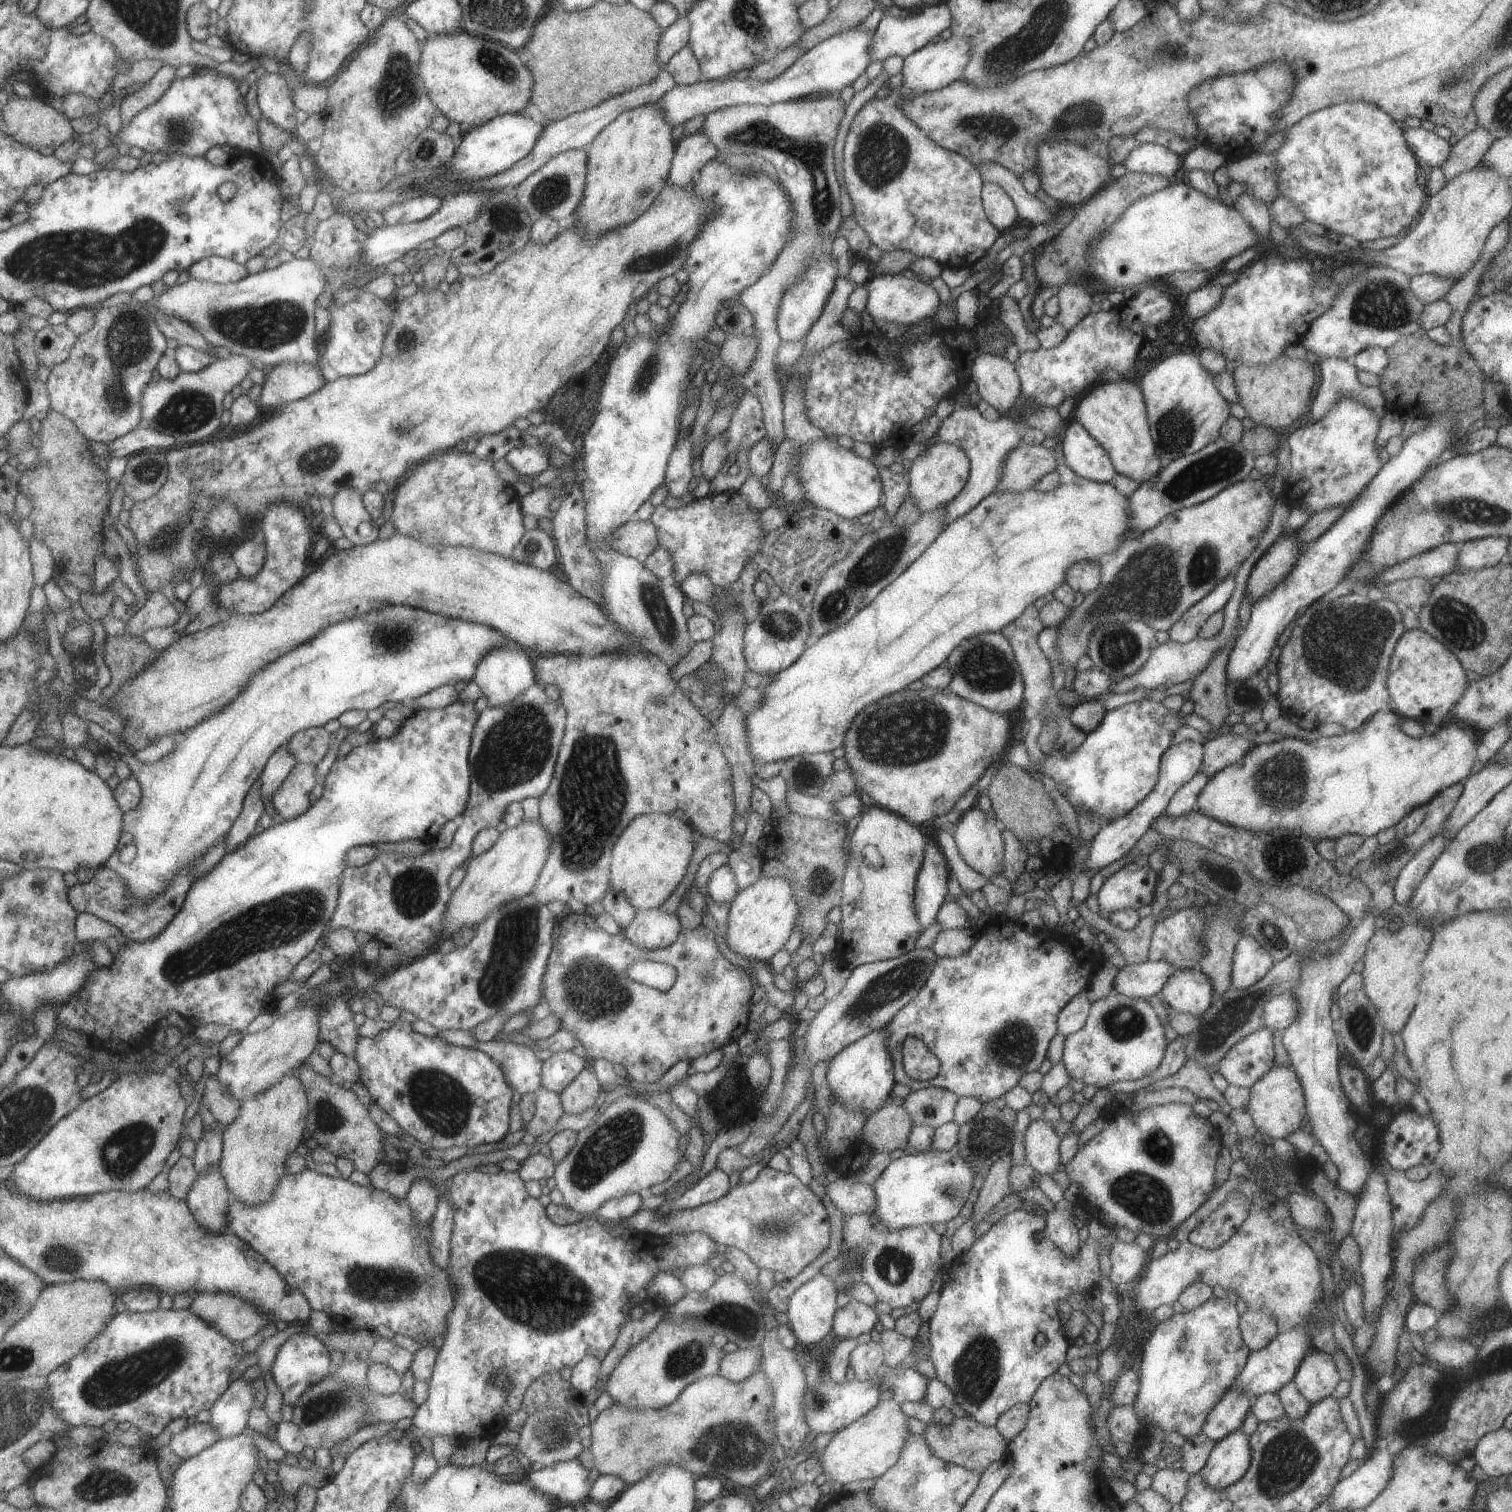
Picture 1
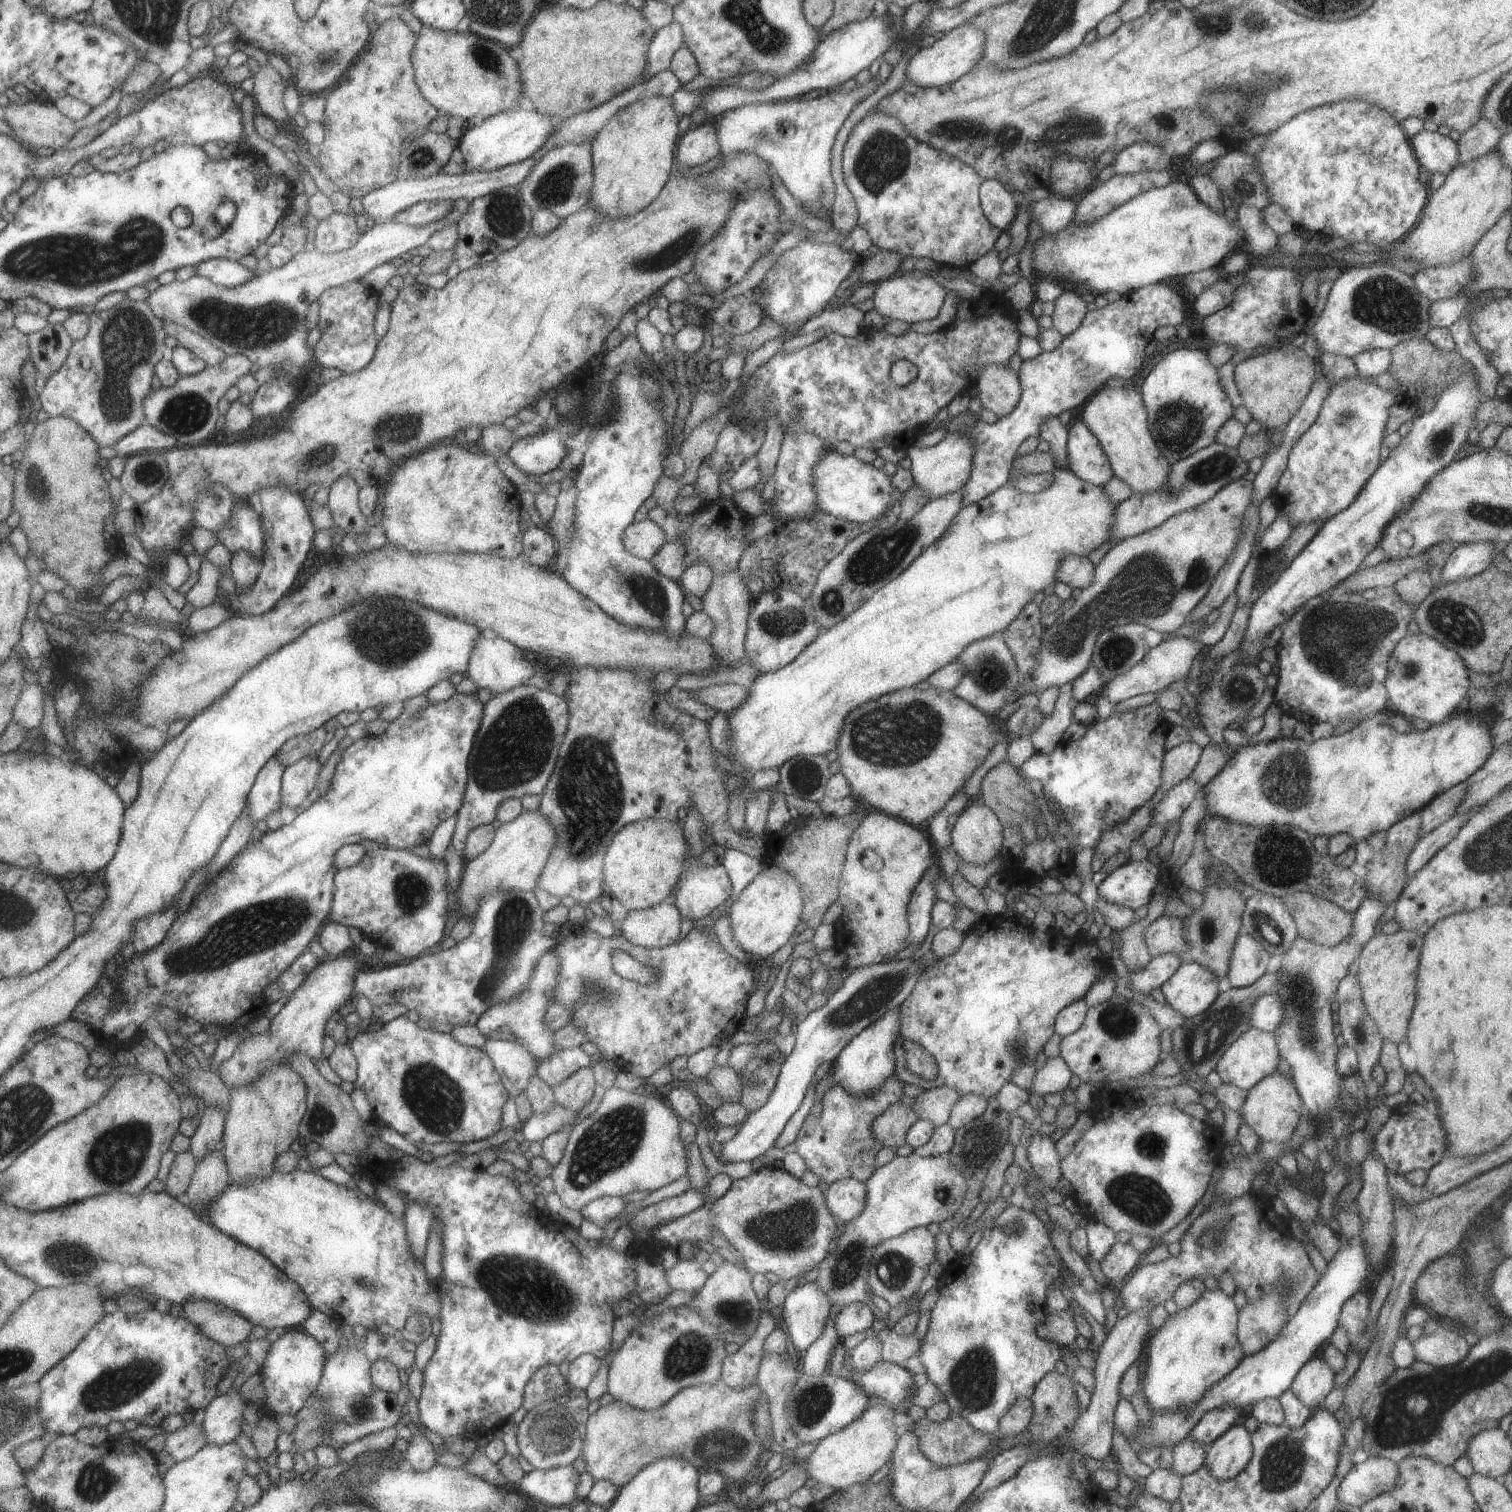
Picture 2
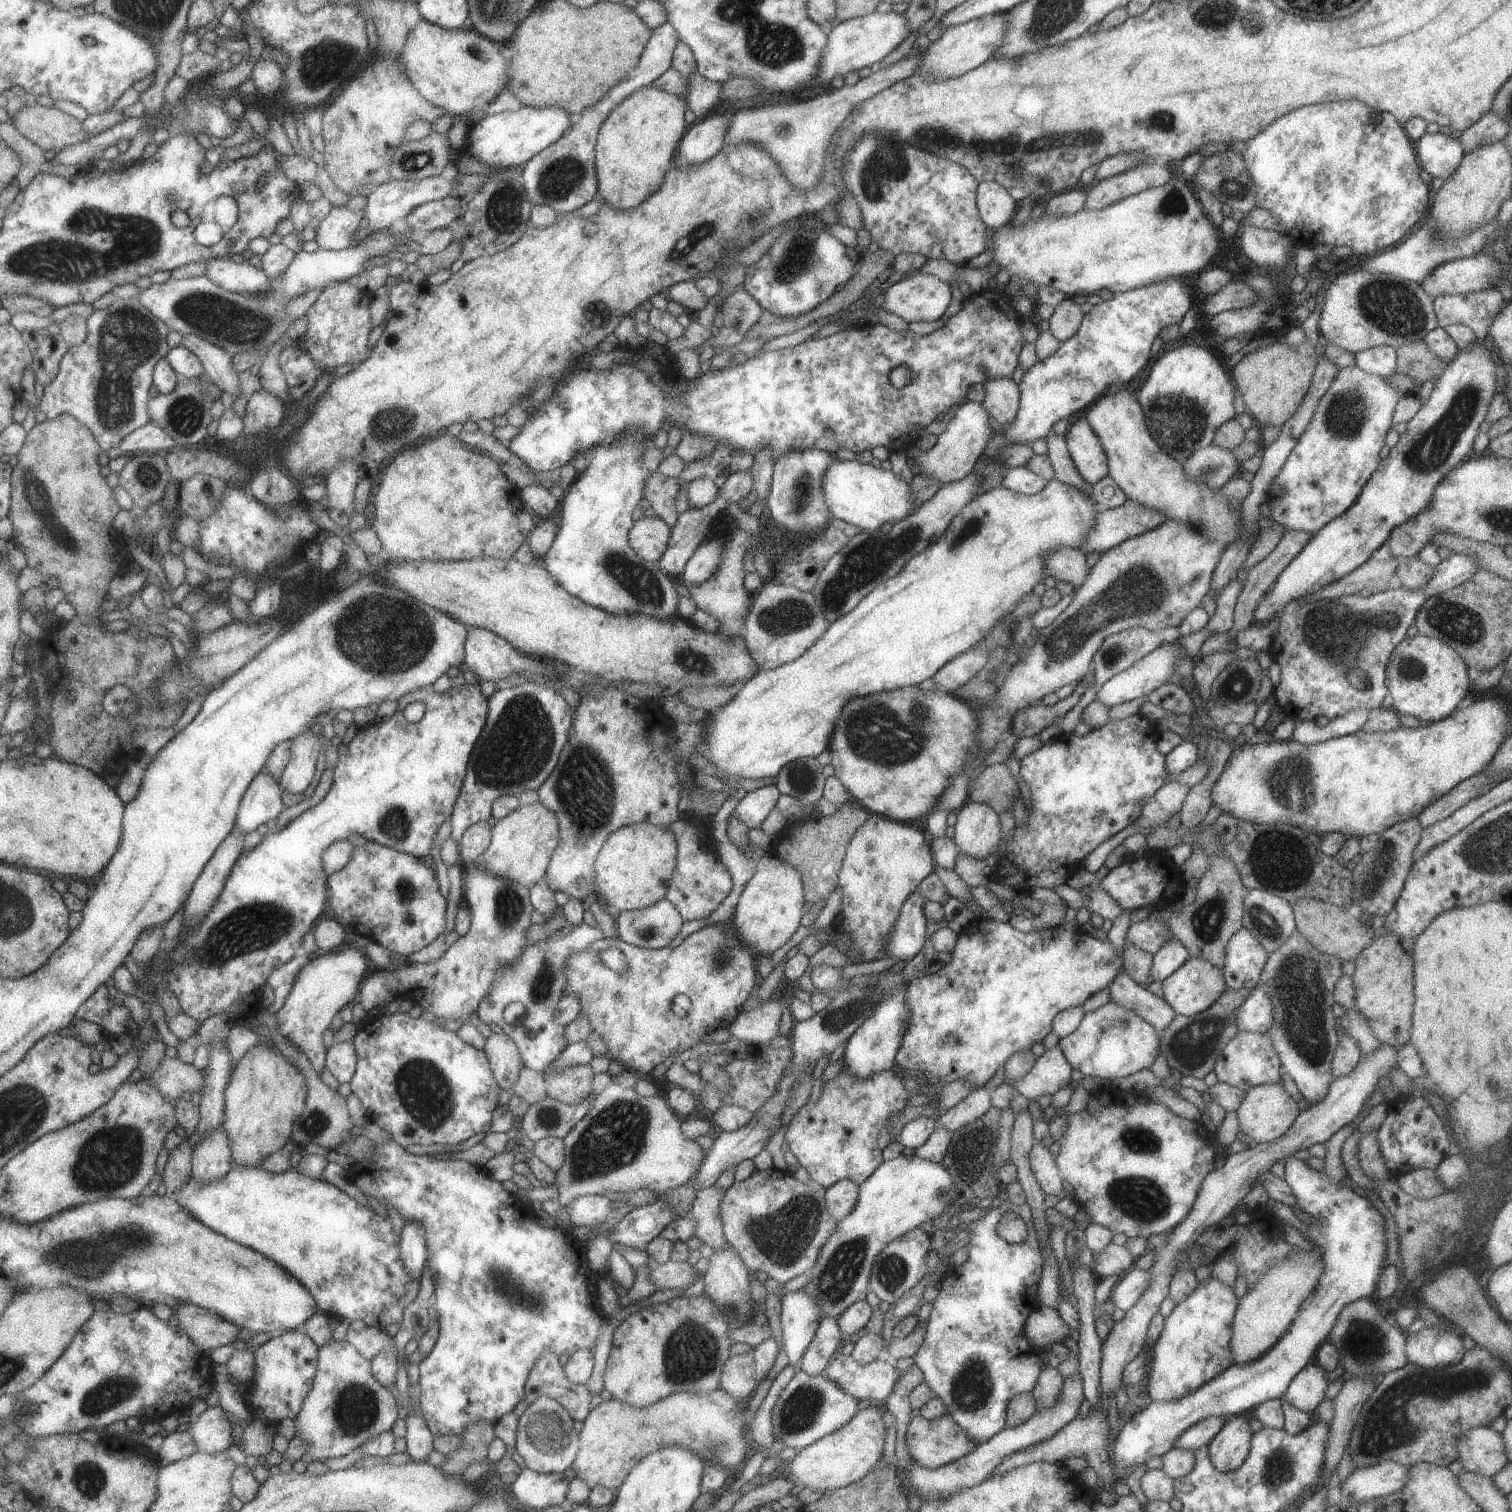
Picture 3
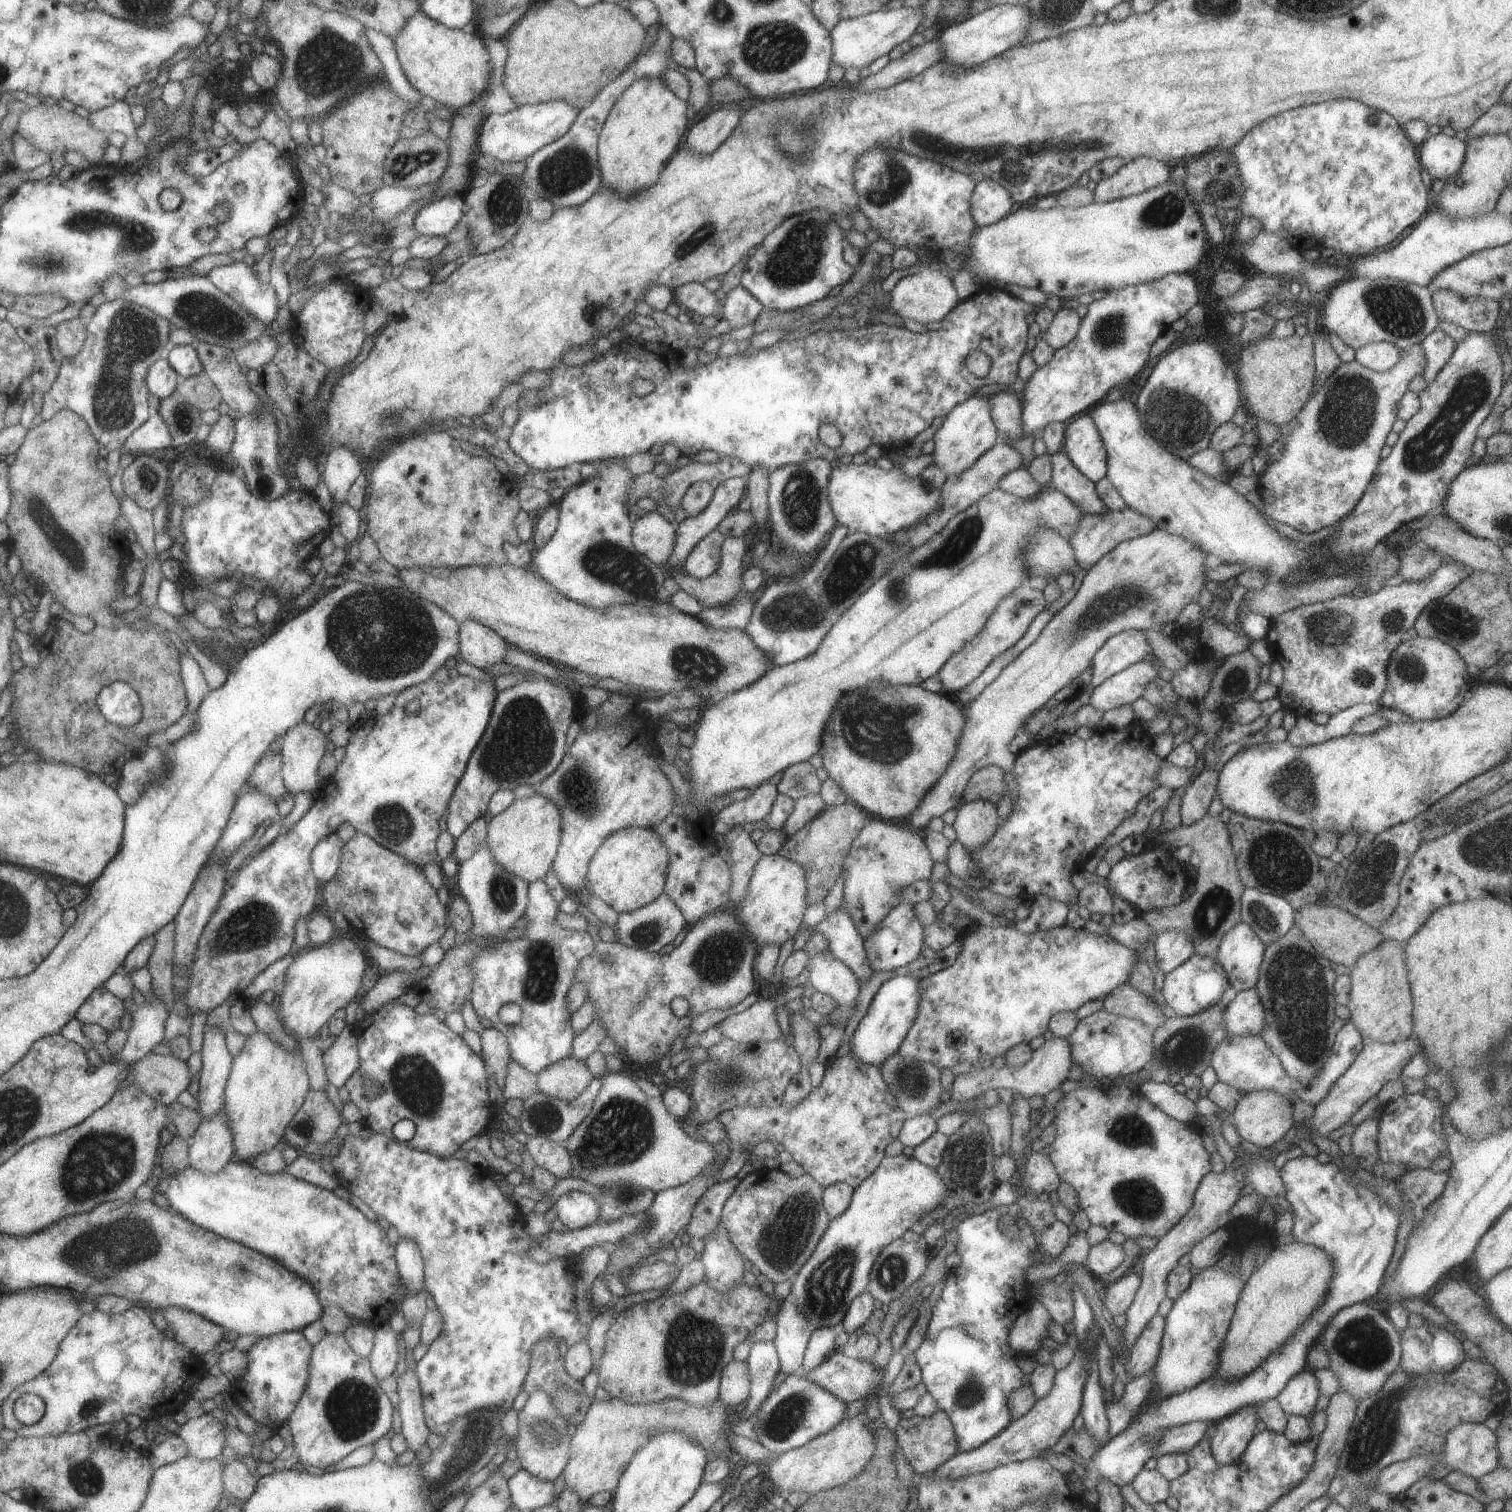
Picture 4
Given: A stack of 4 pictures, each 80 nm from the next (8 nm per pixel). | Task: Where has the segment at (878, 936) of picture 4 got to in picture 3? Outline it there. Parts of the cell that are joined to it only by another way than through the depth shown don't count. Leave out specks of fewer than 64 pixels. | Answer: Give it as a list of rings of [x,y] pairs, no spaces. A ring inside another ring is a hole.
[[[913,891],[900,906],[894,929],[886,942],[886,956],[893,956],[893,958],[897,959],[895,962],[899,960],[909,960],[909,958],[917,954],[925,942],[927,942],[927,932],[925,932],[925,926],[927,926],[927,924],[923,912],[925,901],[927,900],[922,894]]]

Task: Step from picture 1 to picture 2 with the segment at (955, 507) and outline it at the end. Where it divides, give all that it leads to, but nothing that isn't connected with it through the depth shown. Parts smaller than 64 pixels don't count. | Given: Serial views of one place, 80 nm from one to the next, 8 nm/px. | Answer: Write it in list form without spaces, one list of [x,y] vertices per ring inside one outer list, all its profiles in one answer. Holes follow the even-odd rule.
[[[1162,281],[1120,295],[1115,302],[1087,312],[1079,328],[1063,337],[1054,350],[1022,360],[1018,372],[1021,396],[1011,414],[998,418],[994,424],[973,420],[967,412],[945,422],[945,431],[963,430],[973,442],[970,478],[963,486],[961,507],[977,503],[1008,483],[1017,448],[1027,438],[1039,437],[1041,426],[1049,418],[1057,418],[1061,412],[1085,404],[1110,378],[1125,381],[1137,372],[1154,331],[1167,325],[1177,328],[1183,322],[1183,301],[1172,287]]]

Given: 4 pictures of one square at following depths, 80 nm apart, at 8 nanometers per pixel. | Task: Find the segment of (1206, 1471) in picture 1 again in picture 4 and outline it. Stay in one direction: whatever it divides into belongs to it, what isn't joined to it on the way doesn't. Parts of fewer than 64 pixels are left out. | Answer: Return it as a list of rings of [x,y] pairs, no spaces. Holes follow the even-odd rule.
[[[1247,1404],[1217,1422],[1215,1434],[1209,1439],[1210,1452],[1215,1462],[1231,1464],[1239,1461],[1257,1424],[1257,1408]]]

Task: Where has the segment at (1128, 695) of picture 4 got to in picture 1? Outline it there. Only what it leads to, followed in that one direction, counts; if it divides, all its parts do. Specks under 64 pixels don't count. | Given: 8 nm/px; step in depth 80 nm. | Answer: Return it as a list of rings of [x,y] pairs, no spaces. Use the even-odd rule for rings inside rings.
[[[1280,499],[1276,500],[1272,509],[1272,516],[1268,528],[1264,535],[1259,540],[1255,550],[1253,550],[1253,552],[1241,562],[1238,570],[1234,573],[1235,590],[1231,593],[1231,597],[1227,600],[1225,606],[1223,606],[1222,611],[1224,620],[1221,630],[1219,630],[1214,637],[1207,640],[1196,637],[1185,643],[1177,643],[1169,639],[1164,644],[1159,644],[1156,648],[1151,650],[1151,655],[1145,660],[1145,664],[1143,664],[1139,670],[1135,670],[1131,676],[1119,678],[1114,682],[1110,691],[1111,693],[1125,694],[1125,692],[1131,692],[1131,690],[1135,690],[1135,688],[1143,688],[1143,690],[1149,691],[1155,690],[1155,688],[1159,688],[1159,686],[1167,688],[1175,684],[1182,684],[1186,680],[1191,680],[1191,678],[1197,677],[1197,674],[1200,674],[1201,670],[1205,669],[1205,666],[1209,664],[1209,660],[1213,658],[1213,654],[1215,654],[1221,646],[1229,644],[1231,638],[1235,638],[1235,634],[1237,634],[1237,626],[1240,624],[1237,610],[1239,603],[1241,600],[1244,600],[1244,595],[1246,594],[1247,578],[1249,578],[1249,574],[1251,573],[1255,562],[1265,554],[1264,552],[1269,546],[1271,546],[1271,544],[1273,544],[1273,542],[1276,542],[1284,521],[1289,514],[1289,510],[1290,509],[1287,505],[1285,505]]]

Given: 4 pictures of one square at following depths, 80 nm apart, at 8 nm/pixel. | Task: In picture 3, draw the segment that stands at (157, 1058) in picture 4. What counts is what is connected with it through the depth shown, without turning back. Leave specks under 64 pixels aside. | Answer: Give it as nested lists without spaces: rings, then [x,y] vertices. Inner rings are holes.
[[[179,1056],[165,1057],[159,1070],[145,1073],[164,1097],[179,1099],[187,1090],[195,1097],[202,1095],[208,1083],[208,1076],[199,1068],[183,1062]]]

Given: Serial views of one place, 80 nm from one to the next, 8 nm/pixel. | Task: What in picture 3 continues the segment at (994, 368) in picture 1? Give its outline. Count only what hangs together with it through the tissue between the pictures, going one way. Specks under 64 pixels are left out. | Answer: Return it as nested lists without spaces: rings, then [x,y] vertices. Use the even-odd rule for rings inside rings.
[[[993,377],[987,379],[983,384],[984,396],[980,402],[986,410],[988,416],[994,418],[997,424],[1006,425],[1008,422],[1014,420],[1016,410],[1020,401],[1020,390],[1011,377]]]

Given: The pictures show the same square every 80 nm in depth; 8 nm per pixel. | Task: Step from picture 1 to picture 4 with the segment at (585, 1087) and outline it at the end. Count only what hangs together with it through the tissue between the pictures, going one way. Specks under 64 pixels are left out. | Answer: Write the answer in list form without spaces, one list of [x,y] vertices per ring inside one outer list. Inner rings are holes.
[[[570,1057],[545,1066],[535,1076],[538,1092],[566,1102],[581,1094],[594,1078],[583,1061]]]

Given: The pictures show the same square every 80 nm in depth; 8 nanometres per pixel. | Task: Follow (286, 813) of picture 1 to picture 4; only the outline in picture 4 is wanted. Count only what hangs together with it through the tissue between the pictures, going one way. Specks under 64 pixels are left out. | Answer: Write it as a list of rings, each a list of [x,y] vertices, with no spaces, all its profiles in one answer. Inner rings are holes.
[[[305,720],[293,726],[282,739],[281,754],[284,760],[284,784],[289,793],[315,794],[319,787],[317,768],[327,750],[327,736]]]

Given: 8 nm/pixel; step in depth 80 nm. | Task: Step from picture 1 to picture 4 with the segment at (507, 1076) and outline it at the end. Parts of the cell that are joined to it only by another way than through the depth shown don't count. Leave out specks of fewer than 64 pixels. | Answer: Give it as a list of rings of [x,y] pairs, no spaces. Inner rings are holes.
[[[483,1028],[479,1034],[482,1048],[482,1060],[486,1065],[486,1069],[493,1072],[495,1076],[495,1084],[503,1086],[505,1080],[505,1070],[509,1064],[509,1050],[507,1050],[507,1040],[503,1034],[499,1033],[495,1028]]]

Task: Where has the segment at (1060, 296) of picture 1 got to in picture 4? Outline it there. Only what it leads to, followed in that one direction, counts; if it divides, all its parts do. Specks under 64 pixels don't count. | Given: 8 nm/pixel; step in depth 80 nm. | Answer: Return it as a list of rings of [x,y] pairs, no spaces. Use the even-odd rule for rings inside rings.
[[[1061,307],[1054,314],[1051,324],[1044,332],[1045,344],[1055,352],[1075,338],[1080,326],[1080,318],[1075,310]]]

